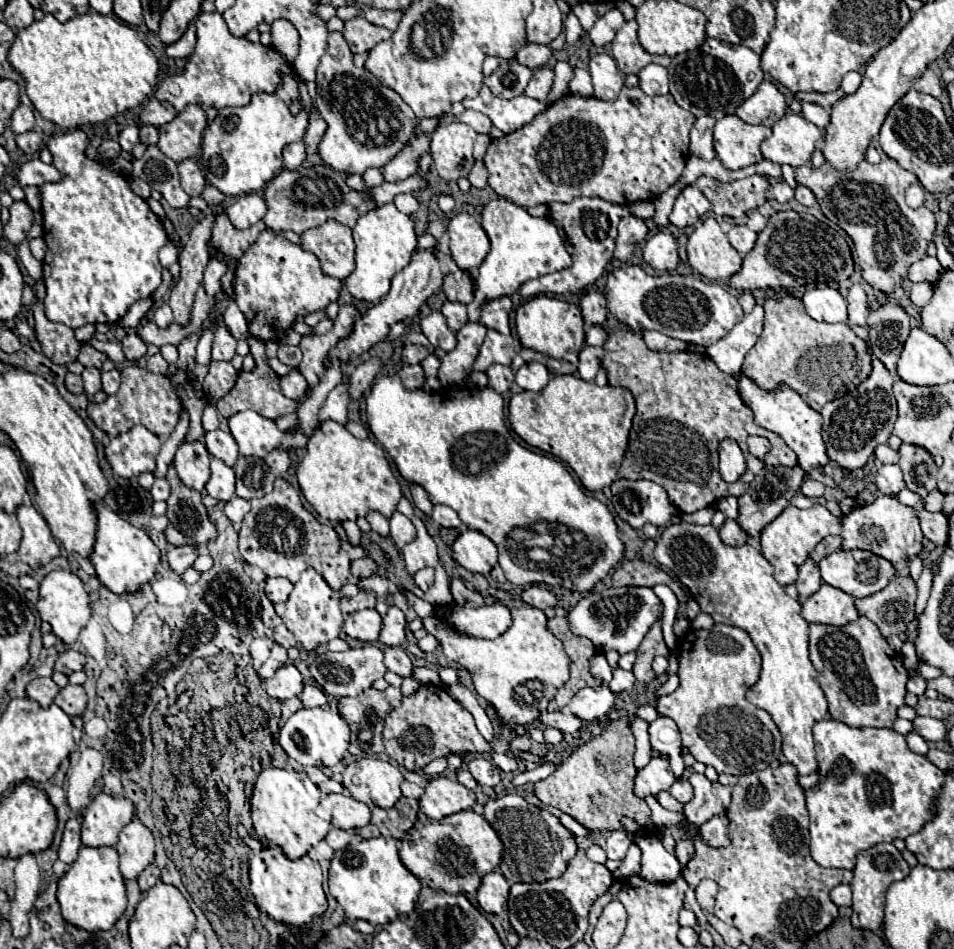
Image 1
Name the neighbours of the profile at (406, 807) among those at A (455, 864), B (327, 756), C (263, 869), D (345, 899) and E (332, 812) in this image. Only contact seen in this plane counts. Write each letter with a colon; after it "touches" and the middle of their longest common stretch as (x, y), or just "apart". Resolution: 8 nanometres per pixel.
A: touches (409, 829)
B: apart
C: apart
D: touches (378, 836)
E: touches (369, 821)

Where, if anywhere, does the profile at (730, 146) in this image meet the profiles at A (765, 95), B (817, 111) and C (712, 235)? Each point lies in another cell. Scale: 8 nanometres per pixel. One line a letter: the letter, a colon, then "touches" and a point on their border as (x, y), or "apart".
A: touches (751, 123)
B: apart
C: apart

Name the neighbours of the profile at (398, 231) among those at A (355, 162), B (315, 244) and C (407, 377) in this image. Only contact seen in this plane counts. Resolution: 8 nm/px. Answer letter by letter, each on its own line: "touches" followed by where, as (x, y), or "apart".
A: apart
B: touches (354, 255)
C: apart

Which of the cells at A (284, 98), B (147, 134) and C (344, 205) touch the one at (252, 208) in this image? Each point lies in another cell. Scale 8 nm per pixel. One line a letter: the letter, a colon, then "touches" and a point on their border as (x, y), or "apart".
A: touches (246, 193)
B: apart
C: touches (266, 206)

